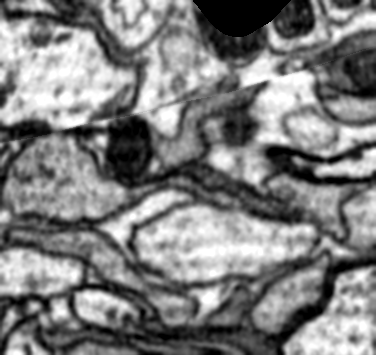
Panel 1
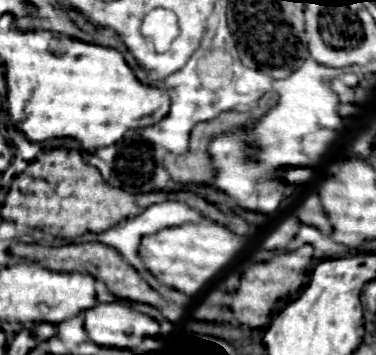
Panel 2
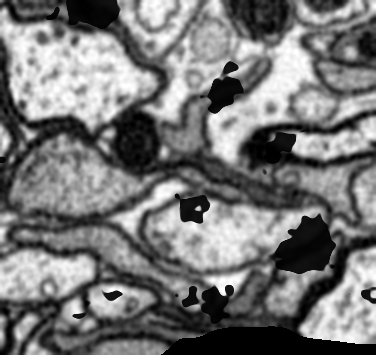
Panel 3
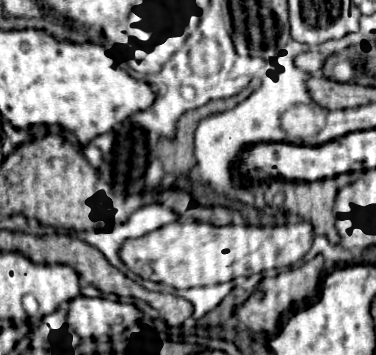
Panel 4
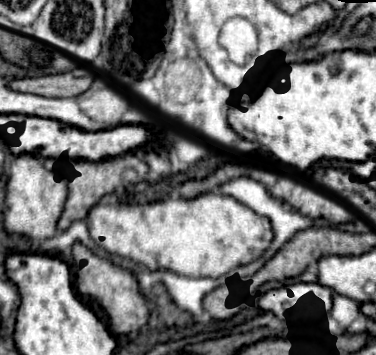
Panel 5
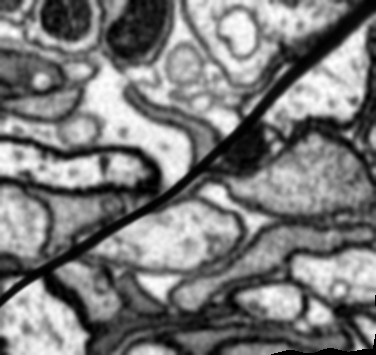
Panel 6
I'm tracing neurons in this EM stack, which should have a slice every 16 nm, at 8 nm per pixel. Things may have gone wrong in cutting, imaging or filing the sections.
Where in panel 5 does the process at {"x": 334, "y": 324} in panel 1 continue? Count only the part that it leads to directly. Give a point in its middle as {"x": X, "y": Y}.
{"x": 53, "y": 331}

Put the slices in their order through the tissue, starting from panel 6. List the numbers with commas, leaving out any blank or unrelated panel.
6, 4, 3, 5, 2, 1

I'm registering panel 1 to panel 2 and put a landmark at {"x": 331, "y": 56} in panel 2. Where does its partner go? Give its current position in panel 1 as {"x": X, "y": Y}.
{"x": 283, "y": 42}

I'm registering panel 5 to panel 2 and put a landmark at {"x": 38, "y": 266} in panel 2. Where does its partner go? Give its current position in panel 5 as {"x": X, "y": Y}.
{"x": 372, "y": 251}

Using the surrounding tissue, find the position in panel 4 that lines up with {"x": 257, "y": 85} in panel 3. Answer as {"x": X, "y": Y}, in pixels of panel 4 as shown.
{"x": 246, "y": 102}

